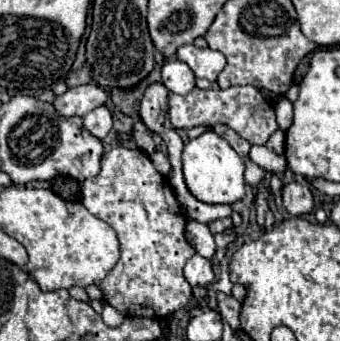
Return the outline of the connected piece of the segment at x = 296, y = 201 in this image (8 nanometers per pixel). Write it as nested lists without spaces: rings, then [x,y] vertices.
[[[292,181],[292,183],[284,185],[282,201],[284,201],[284,209],[296,217],[310,213],[314,209],[312,191],[306,183],[300,183],[300,181]]]

